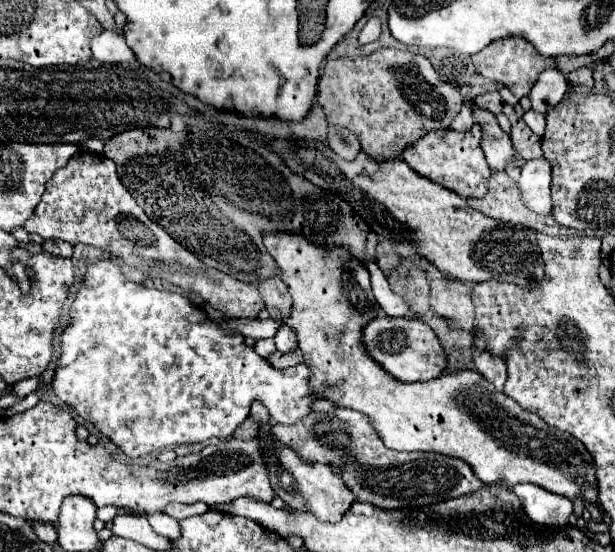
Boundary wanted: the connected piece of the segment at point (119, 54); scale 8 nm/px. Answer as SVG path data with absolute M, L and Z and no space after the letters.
M104 30L92 40L92 56L100 62L130 62L134 58L134 52L122 34Z

